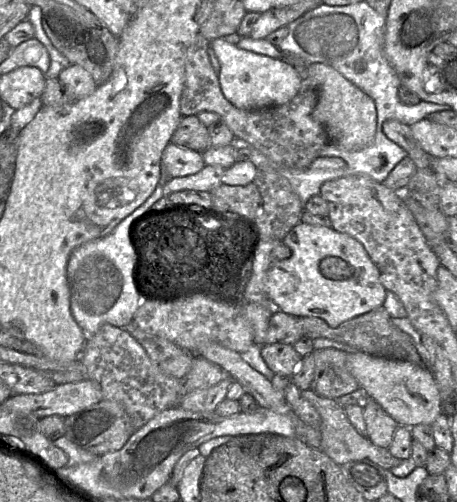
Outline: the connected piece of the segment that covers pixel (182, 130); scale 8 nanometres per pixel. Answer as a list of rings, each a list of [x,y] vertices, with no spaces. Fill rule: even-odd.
[[[198,115],[182,116],[168,144],[170,143],[204,152],[210,147],[209,130]]]

